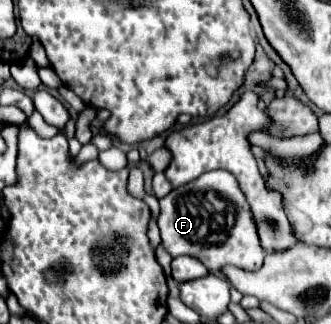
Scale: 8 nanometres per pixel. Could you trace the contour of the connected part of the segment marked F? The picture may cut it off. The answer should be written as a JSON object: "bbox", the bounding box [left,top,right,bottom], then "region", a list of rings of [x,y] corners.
{"bbox":[157,169,265,271],"region":[[[217,169],[203,173],[185,187],[173,189],[167,197],[159,199],[159,203],[161,215],[157,223],[161,243],[171,257],[195,257],[209,271],[217,271],[223,265],[235,265],[247,271],[257,271],[261,267],[265,251],[259,245],[245,195],[229,171]]]}

